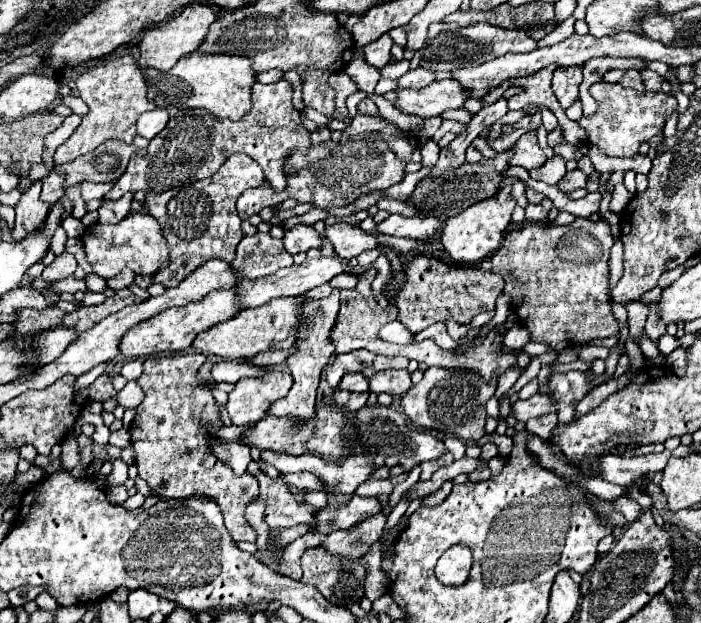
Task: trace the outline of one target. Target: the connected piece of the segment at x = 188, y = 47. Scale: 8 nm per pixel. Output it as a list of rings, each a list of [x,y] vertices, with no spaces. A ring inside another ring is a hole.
[[[194,2],[194,4],[186,6],[186,8],[182,8],[178,14],[174,14],[174,18],[170,18],[166,22],[162,22],[160,26],[150,28],[150,30],[144,32],[142,42],[138,44],[138,48],[140,48],[138,64],[144,66],[144,68],[146,66],[158,68],[162,72],[170,70],[178,62],[178,58],[182,58],[184,54],[194,52],[206,40],[208,28],[210,28],[212,22],[216,22],[216,18],[218,18],[216,12],[210,6],[206,6],[206,4]]]

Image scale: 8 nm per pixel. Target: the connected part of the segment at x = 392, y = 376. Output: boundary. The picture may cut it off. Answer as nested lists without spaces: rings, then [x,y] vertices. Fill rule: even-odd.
[[[388,370],[388,372],[376,372],[368,378],[368,384],[370,384],[370,390],[380,394],[380,392],[388,392],[392,396],[402,396],[410,386],[410,374],[408,370]]]

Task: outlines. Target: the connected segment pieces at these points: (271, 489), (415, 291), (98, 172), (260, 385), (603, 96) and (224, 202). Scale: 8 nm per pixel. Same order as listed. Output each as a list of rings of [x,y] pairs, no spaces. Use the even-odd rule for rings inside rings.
[[[254,460],[250,462],[248,471],[260,484],[260,498],[266,500],[264,518],[272,530],[290,528],[290,526],[298,526],[298,524],[312,526],[316,522],[316,508],[294,498],[280,476],[276,480],[268,478],[266,474],[260,472],[258,462],[254,462]]]
[[[422,254],[412,256],[408,262],[404,262],[404,274],[406,282],[394,290],[392,298],[394,306],[400,312],[398,320],[412,334],[446,320],[454,320],[456,324],[470,324],[476,314],[494,310],[496,298],[504,290],[504,278],[486,266],[458,268]]]
[[[108,140],[102,146],[98,146],[94,152],[84,154],[68,164],[60,164],[56,170],[66,174],[66,188],[68,186],[76,186],[82,184],[86,180],[90,182],[116,182],[126,166],[130,156],[138,152],[138,154],[146,154],[146,150],[132,146],[126,146],[122,140]]]
[[[266,372],[262,378],[242,378],[228,394],[226,410],[236,426],[252,424],[266,416],[272,402],[284,398],[290,390],[288,372]]]
[[[604,80],[592,84],[590,94],[598,102],[598,112],[590,118],[582,118],[580,126],[588,134],[588,142],[596,144],[606,156],[618,156],[618,158],[632,158],[638,154],[638,146],[642,142],[648,142],[652,136],[662,134],[666,116],[676,110],[676,98],[672,94],[664,92],[644,92],[638,94],[632,88],[624,88],[620,84],[608,84]]]
[[[232,154],[222,164],[222,168],[210,178],[198,180],[184,188],[162,192],[158,196],[152,196],[152,192],[146,194],[148,214],[158,220],[170,244],[170,266],[158,272],[154,280],[160,282],[164,288],[172,288],[174,284],[180,284],[190,272],[194,272],[200,266],[200,262],[212,258],[232,262],[236,256],[236,246],[242,240],[236,200],[244,190],[254,188],[262,182],[264,172],[250,156]]]

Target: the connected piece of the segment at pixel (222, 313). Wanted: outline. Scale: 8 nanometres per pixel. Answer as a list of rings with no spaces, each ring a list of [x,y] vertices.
[[[236,288],[218,290],[218,292],[210,292],[210,296],[206,296],[200,302],[186,304],[182,308],[164,310],[162,314],[158,314],[158,316],[146,320],[146,322],[140,322],[138,326],[130,328],[122,336],[122,340],[118,344],[118,350],[124,356],[124,360],[136,360],[136,358],[144,358],[144,356],[160,354],[160,352],[184,352],[184,350],[188,350],[192,346],[196,334],[212,328],[218,322],[230,320],[232,316],[238,314],[240,308],[236,304],[236,298],[238,298]]]

